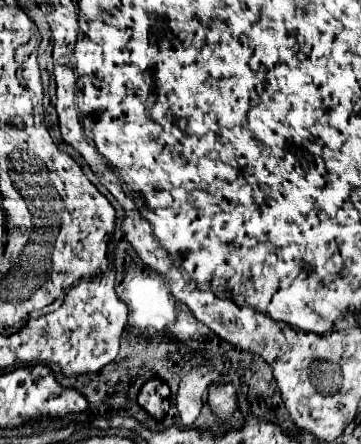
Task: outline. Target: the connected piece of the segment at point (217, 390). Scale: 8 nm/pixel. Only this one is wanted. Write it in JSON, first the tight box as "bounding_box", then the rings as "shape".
{"bounding_box":[207,384,237,418],"shape":[[[233,384],[212,385],[209,388],[207,404],[209,404],[209,408],[211,408],[211,412],[215,416],[231,418],[233,412],[237,410],[237,391],[235,386]]]}

